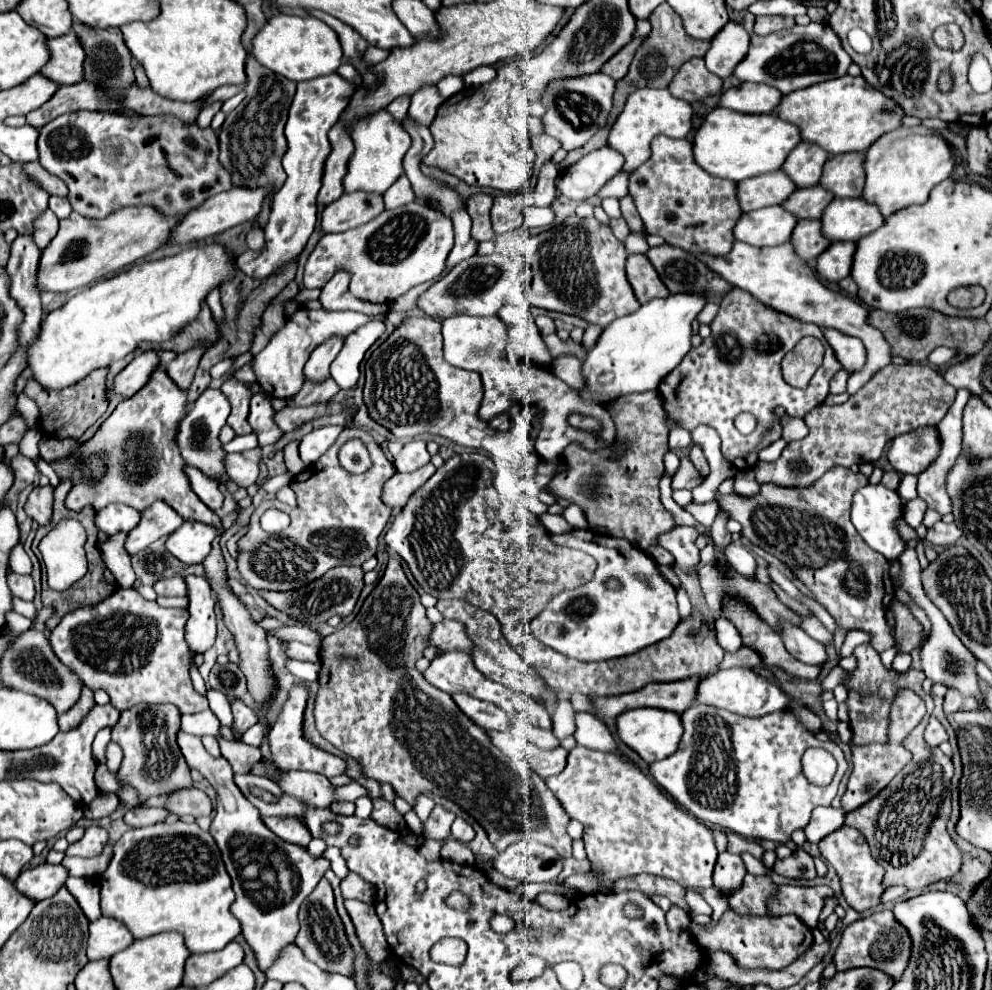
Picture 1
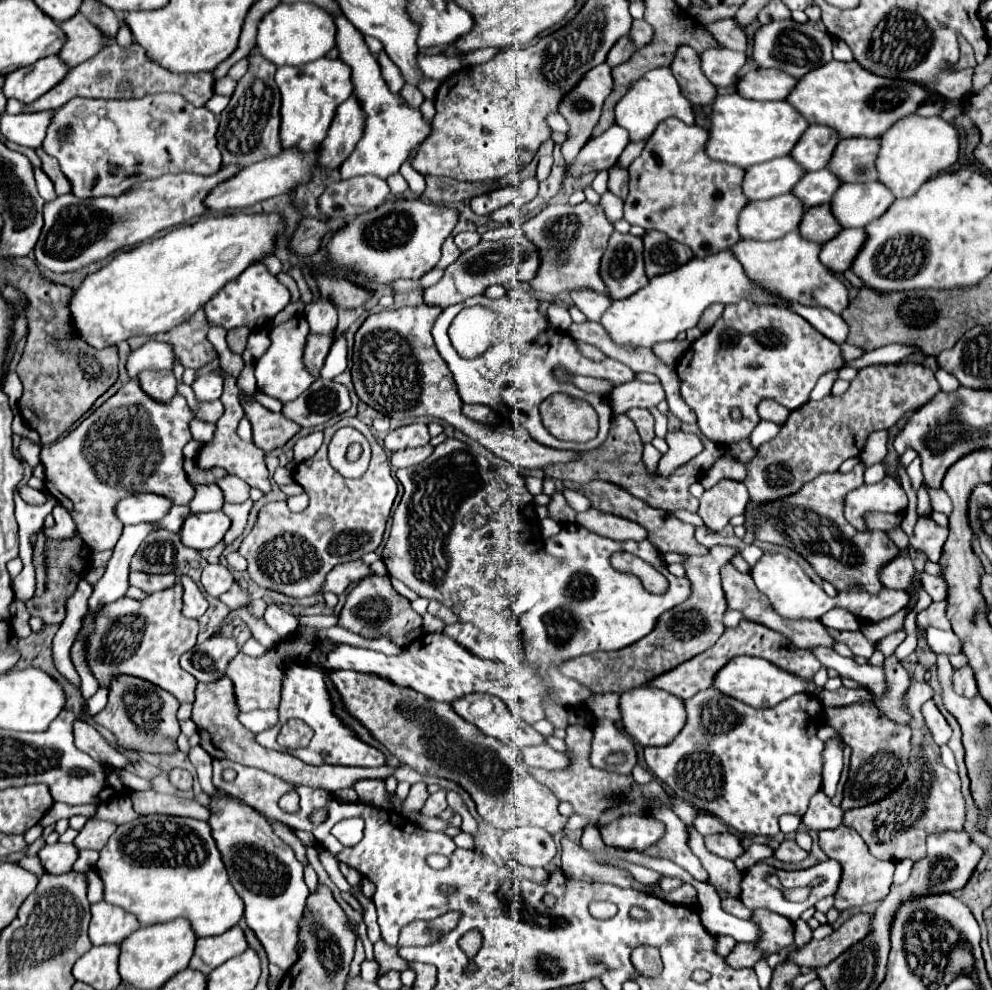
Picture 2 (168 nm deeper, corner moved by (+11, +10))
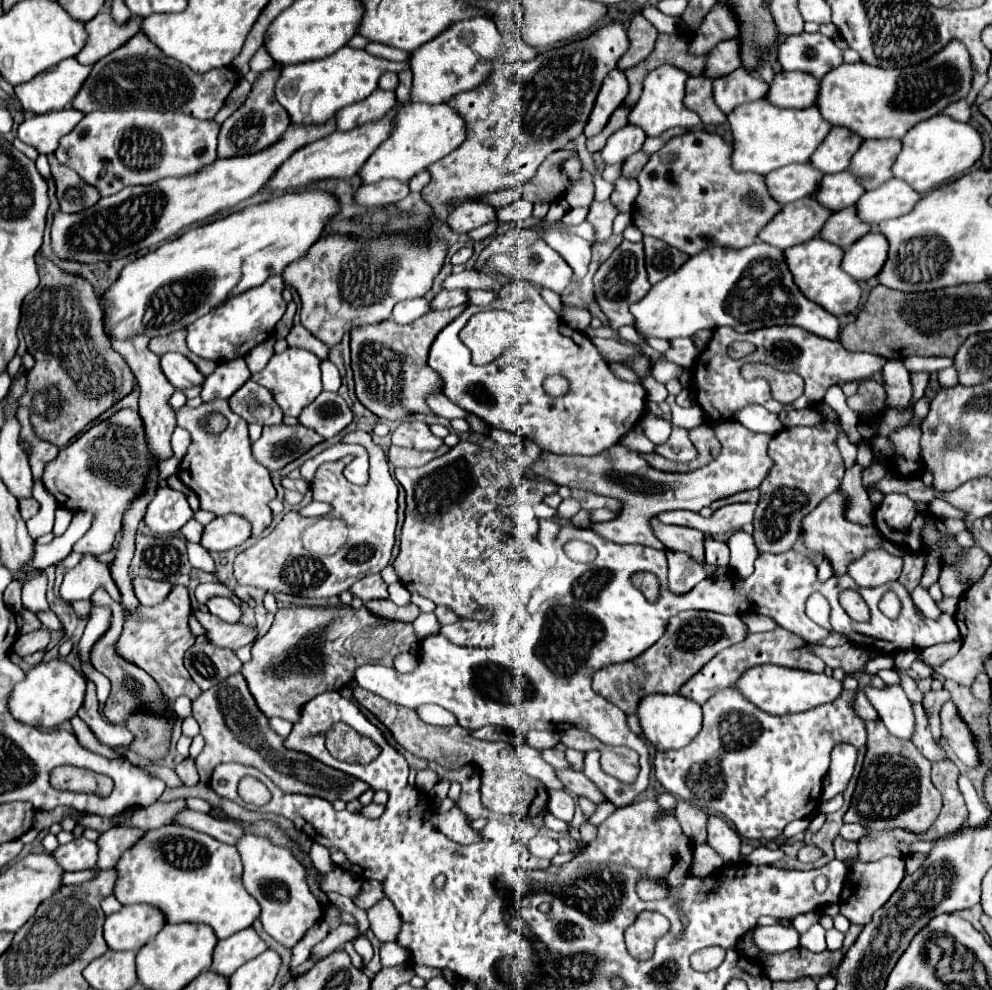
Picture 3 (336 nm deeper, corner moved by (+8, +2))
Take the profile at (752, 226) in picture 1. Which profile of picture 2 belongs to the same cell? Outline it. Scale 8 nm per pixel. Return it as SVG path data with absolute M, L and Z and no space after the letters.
M792 193L772 197L770 201L754 201L738 215L738 231L742 239L772 241L794 231L802 213L804 207Z

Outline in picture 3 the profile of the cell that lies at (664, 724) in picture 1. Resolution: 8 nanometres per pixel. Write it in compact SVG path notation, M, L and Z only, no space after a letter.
M675 693L675 695L647 695L641 699L637 709L643 735L647 741L655 745L657 751L681 749L693 741L693 737L701 731L701 707L693 703L693 699Z

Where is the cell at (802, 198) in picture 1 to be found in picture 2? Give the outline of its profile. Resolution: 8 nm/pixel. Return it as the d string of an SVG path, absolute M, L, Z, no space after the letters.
M814 171L814 173L806 173L798 185L794 185L794 195L802 201L802 205L814 207L814 205L824 205L830 203L832 195L836 193L836 189L840 187L840 181L828 171Z

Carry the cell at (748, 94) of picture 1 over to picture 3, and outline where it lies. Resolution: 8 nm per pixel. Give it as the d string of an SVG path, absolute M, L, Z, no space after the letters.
M783 71L775 75L775 81L767 93L767 99L775 106L788 109L813 107L819 97L819 79L803 71Z

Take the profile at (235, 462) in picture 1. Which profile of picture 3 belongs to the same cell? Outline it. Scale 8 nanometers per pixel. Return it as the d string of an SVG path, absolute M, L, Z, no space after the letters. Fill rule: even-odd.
M221 399L202 403L197 409L183 405L181 409L175 411L175 417L177 417L177 427L187 429L191 435L191 445L185 457L181 459L177 477L191 491L197 493L201 509L211 511L216 516L225 516L227 513L243 515L253 525L253 537L261 537L261 533L271 523L269 501L275 499L277 491L271 483L269 471L261 463L257 463L251 453L251 439L247 435L247 423L229 409L227 400ZM209 413L221 413L227 417L229 425L221 435L209 435L201 427L201 421Z

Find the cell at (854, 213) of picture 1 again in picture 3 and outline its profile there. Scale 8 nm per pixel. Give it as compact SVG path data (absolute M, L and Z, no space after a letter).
M889 179L875 191L867 191L859 201L859 217L871 225L879 225L885 219L895 219L909 213L921 199L911 185L901 179Z

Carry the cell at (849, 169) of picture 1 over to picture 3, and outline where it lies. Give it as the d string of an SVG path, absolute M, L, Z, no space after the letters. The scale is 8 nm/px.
M867 139L861 149L853 155L849 171L859 179L859 183L871 191L893 177L891 167L901 151L899 139Z

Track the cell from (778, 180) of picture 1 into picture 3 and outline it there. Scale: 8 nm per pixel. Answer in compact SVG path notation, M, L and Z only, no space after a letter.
M811 163L781 167L765 175L769 193L773 195L775 201L783 205L813 195L819 189L821 179L823 179L823 173L815 169Z

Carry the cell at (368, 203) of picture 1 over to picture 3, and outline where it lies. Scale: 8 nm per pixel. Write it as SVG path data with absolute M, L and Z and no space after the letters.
M383 179L373 185L363 185L355 193L355 201L359 205L367 207L381 207L389 203L397 203L399 199L409 195L409 185L403 181L393 181L393 179Z

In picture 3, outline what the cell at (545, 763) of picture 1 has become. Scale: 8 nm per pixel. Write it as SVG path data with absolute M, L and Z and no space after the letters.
M557 771L557 777L561 779L561 783L577 797L587 797L589 801L593 801L595 805L601 805L601 803L607 803L605 801L605 795L597 789L597 785L593 785L593 781L589 781L583 773L579 771Z

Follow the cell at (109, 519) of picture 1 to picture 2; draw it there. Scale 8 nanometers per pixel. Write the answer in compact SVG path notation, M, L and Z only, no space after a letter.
M134 493L118 501L116 517L120 517L124 525L136 525L142 521L152 523L162 519L168 513L170 505L172 503L166 497L158 497L154 493Z

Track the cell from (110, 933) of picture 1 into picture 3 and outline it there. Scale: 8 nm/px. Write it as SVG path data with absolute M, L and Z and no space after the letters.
M127 905L105 921L105 941L113 951L139 951L165 927L165 915L153 905Z

